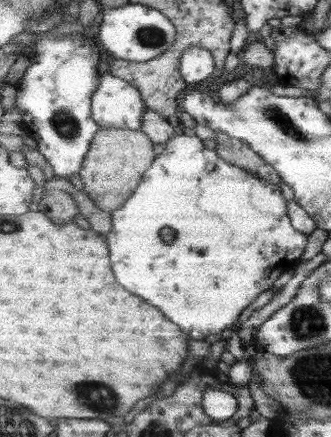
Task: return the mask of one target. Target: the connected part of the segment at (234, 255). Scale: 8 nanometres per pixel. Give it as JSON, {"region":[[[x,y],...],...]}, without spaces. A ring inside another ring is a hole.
{"region":[[[182,132],[181,135],[176,135],[166,143],[164,152],[157,156],[153,168],[147,172],[137,192],[132,195],[130,200],[126,201],[120,210],[113,213],[113,220],[114,228],[106,236],[108,244],[114,252],[114,272],[118,272],[118,280],[122,280],[122,286],[130,288],[130,292],[142,296],[150,304],[162,308],[162,312],[166,312],[166,316],[170,316],[170,320],[180,324],[182,330],[196,340],[206,340],[210,334],[227,335],[230,326],[238,324],[240,316],[258,300],[258,296],[262,292],[272,291],[276,282],[280,280],[280,276],[286,270],[294,269],[296,262],[304,256],[304,252],[310,244],[310,235],[300,232],[294,227],[289,214],[289,201],[284,198],[284,192],[278,184],[274,185],[270,180],[258,177],[253,172],[224,160],[216,150],[210,150],[204,144],[204,140],[192,132]],[[166,228],[172,228],[176,233],[172,241],[166,241],[162,235]]]}

